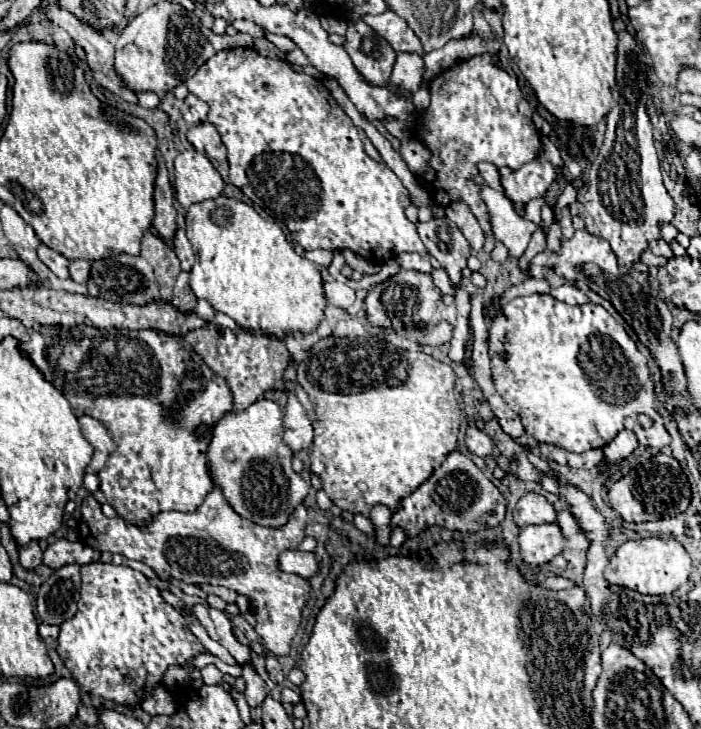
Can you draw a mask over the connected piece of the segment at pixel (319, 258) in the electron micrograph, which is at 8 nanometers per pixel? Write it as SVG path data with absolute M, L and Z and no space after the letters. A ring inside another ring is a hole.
M318 249L318 251L302 251L300 255L310 259L310 261L314 261L316 265L328 267L332 263L332 251L322 251L322 249Z

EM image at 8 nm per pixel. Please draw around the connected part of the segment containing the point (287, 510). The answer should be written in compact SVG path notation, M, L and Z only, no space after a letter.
M260 399L244 411L228 411L212 431L208 445L208 465L214 483L222 489L232 509L258 525L282 527L294 507L308 495L308 483L292 469L292 449L282 441L284 409Z

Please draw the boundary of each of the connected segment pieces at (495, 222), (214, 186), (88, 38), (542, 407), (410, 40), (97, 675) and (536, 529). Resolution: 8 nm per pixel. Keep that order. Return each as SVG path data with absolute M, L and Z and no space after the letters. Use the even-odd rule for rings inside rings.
M482 185L480 197L488 207L490 225L492 225L492 233L494 233L496 241L502 241L510 249L510 255L518 259L524 253L536 225L522 219L514 211L514 205L506 199L506 195L502 191Z
M194 149L182 151L176 157L174 167L176 167L174 173L176 199L184 209L198 201L222 195L224 181L204 153L198 153Z
M50 3L44 7L46 17L56 25L70 33L76 45L80 45L86 51L88 67L92 69L92 77L98 85L112 91L120 99L128 103L138 103L136 93L128 89L122 81L122 77L114 71L114 45L104 39L102 33L92 29L90 25L84 25L78 17L72 17L68 9L60 9L60 3Z
M530 295L530 297L512 299L506 307L502 307L502 311L506 313L506 319L504 315L494 317L488 329L494 385L496 391L502 395L502 399L508 403L508 407L512 407L522 417L522 425L526 433L538 439L540 443L552 443L556 447L574 453L604 447L622 429L632 429L640 413L654 411L656 395L654 395L654 383L650 381L646 359L636 349L636 343L630 339L623 325L618 324L601 305L592 303L569 305L554 299L552 295ZM590 333L608 335L620 347L620 357L616 355L614 363L610 359L608 369L600 365L598 367L600 373L586 375L584 369L580 369L578 365L578 351L588 341ZM504 351L508 351L510 355L508 361L500 359L500 353Z
M392 9L380 13L380 15L364 15L362 17L378 35L382 35L396 53L406 51L406 53L418 53L424 55L420 39L414 35L414 31L406 25L402 17L398 17Z
M88 563L82 565L82 591L78 611L70 621L60 625L56 651L82 691L114 703L138 705L138 701L148 697L152 687L160 685L168 665L182 665L206 649L192 635L186 619L160 597L160 591L150 585L150 581L140 571L112 563Z
M558 523L528 525L518 535L520 553L526 563L544 565L564 549L564 537Z

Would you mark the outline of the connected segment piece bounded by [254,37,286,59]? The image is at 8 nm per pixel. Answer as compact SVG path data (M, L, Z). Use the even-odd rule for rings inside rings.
M254 39L254 49L260 53L260 55L264 55L264 57L268 57L268 59L284 59L286 55L280 51L280 49L276 49L268 39Z

